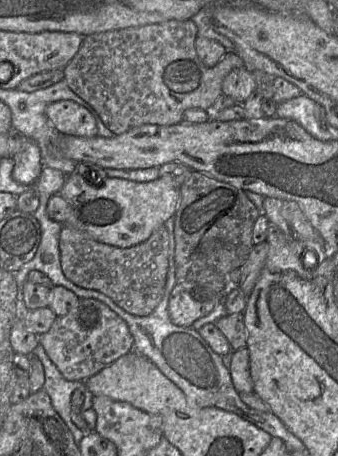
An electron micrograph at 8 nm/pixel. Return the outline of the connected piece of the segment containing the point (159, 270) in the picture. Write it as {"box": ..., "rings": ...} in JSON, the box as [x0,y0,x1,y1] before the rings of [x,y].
{"box":[59,224,169,316],"rings":[[[63,224],[59,251],[62,271],[72,283],[105,294],[132,315],[148,316],[164,295],[169,266],[169,235],[165,225],[140,244],[119,248],[98,242],[87,233]]]}

